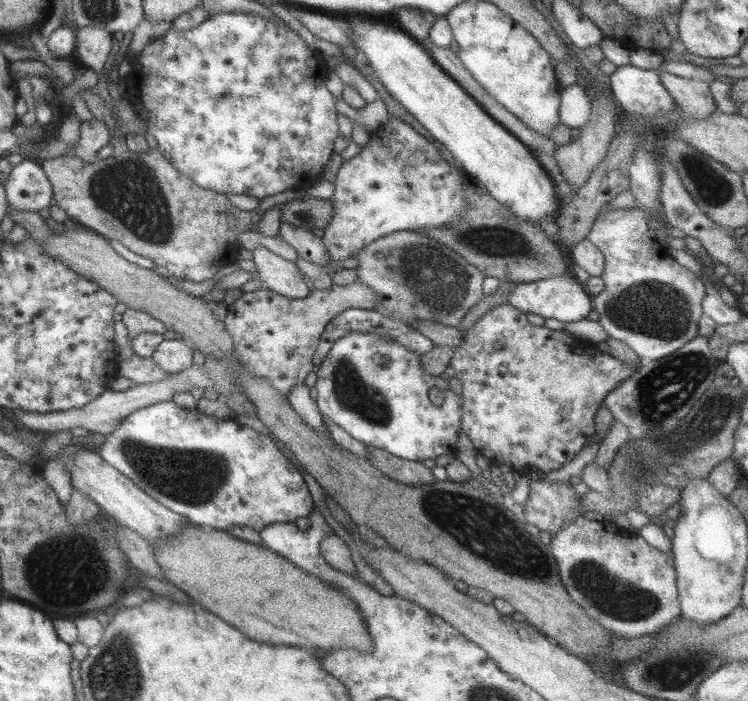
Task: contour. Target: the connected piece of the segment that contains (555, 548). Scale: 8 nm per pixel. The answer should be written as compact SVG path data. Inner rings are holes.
M582 515L561 527L550 542L552 558L557 563L559 579L572 602L615 636L634 639L652 635L680 616L676 574L671 554L663 554L647 544L632 530L623 529L609 520L586 520Z

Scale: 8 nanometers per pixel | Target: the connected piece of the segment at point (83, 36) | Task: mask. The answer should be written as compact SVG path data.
M78 27L75 30L75 54L91 70L103 70L111 52L112 34L104 28Z

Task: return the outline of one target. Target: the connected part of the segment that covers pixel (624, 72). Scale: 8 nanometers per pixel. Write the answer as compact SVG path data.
M625 64L617 66L609 77L610 90L621 113L663 119L673 110L674 98L661 84L656 71Z

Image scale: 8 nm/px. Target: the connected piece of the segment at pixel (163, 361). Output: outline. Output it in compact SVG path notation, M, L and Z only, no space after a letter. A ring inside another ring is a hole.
M162 339L150 357L161 370L178 373L192 364L192 349L183 339Z

